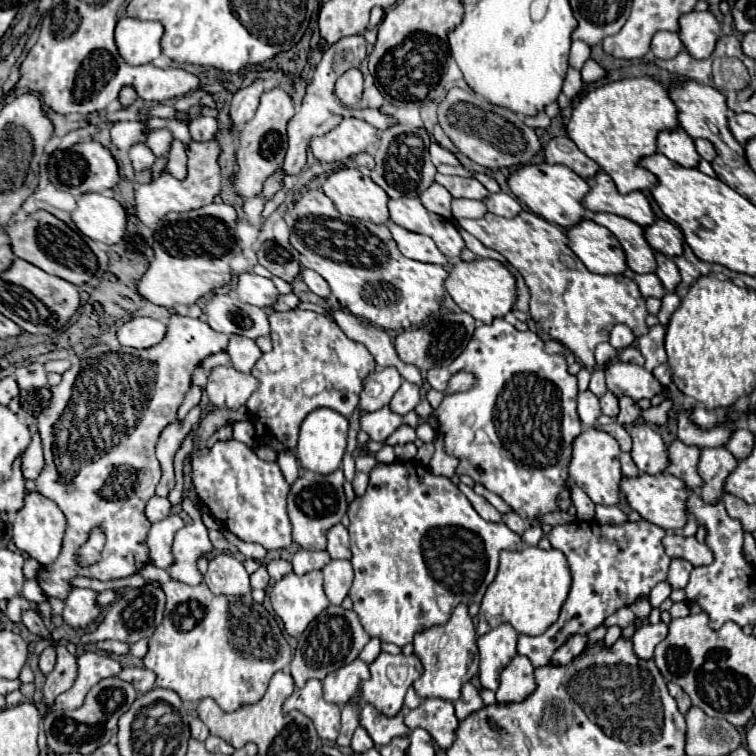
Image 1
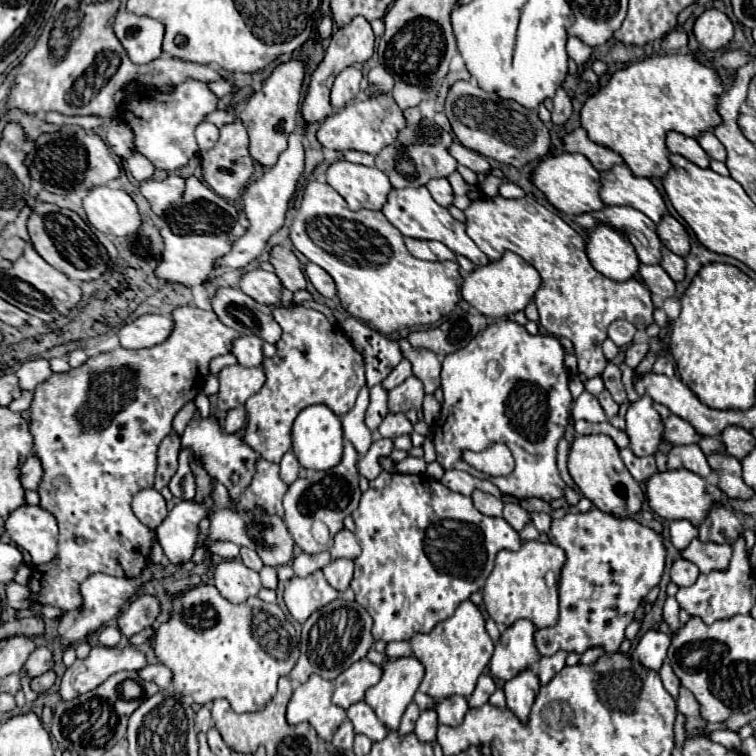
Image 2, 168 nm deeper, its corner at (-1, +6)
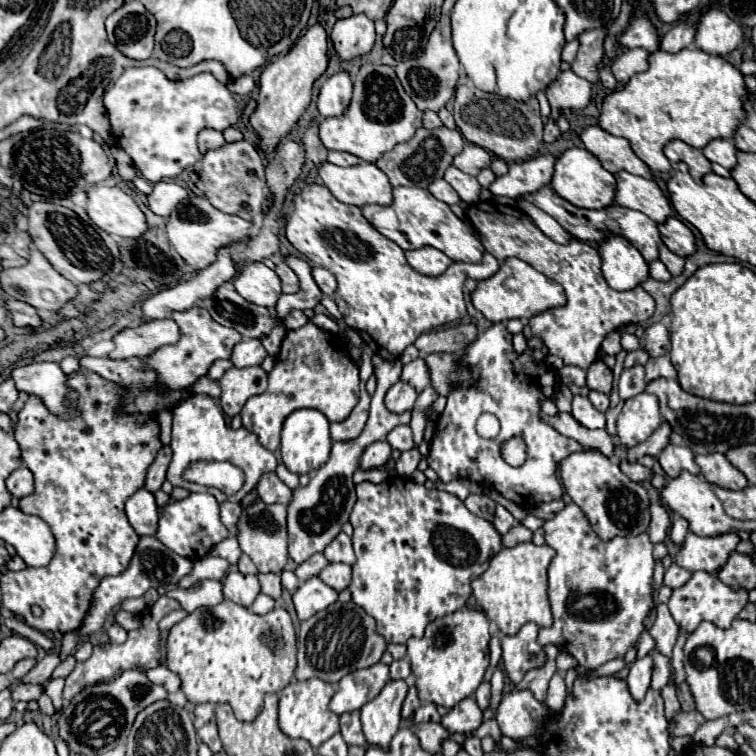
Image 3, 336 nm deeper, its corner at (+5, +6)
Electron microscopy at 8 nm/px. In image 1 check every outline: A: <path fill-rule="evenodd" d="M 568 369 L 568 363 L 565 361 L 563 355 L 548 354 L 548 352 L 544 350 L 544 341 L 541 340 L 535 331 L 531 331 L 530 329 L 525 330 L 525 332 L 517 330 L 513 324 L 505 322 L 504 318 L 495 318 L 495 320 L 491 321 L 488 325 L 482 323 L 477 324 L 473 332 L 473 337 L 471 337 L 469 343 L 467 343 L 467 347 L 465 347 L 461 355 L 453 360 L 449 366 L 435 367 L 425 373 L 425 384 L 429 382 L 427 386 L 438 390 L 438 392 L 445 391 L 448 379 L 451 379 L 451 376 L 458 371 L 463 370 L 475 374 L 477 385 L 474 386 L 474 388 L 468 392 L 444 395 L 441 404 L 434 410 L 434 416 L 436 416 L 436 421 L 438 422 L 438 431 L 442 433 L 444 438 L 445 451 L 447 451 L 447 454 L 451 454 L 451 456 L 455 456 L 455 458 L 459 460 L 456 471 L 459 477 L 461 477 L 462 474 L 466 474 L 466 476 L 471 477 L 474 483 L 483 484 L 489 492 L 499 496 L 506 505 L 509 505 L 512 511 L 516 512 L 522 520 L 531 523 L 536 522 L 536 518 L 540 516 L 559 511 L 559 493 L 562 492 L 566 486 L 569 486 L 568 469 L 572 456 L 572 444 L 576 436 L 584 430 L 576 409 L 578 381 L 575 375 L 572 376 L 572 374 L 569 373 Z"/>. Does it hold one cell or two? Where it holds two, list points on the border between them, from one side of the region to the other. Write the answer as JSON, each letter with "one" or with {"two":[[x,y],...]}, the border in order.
{"A":"one"}

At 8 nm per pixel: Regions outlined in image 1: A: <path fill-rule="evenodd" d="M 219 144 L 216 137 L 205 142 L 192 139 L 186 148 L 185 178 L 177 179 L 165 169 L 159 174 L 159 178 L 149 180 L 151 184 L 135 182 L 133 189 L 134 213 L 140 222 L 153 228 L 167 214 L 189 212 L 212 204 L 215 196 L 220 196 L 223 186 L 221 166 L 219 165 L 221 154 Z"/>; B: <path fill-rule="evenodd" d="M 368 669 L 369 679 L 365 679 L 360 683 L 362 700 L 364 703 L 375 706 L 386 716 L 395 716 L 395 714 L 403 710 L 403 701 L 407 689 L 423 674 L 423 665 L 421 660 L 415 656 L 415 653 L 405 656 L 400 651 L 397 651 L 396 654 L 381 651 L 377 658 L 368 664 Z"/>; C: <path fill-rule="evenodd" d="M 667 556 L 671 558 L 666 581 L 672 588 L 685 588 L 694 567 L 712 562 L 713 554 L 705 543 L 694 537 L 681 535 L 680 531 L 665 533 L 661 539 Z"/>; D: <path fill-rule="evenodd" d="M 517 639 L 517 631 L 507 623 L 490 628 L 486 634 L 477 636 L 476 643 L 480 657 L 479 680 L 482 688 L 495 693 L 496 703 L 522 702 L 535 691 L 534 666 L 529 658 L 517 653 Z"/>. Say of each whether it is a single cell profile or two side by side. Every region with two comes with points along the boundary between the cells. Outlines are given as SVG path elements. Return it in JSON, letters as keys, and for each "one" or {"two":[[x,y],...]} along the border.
{"A":"one","B":"one","C":{"two":[[671,559],[673,557],[686,559],[693,567]]},"D":{"two":[[517,653],[500,671],[499,683],[495,693]]}}

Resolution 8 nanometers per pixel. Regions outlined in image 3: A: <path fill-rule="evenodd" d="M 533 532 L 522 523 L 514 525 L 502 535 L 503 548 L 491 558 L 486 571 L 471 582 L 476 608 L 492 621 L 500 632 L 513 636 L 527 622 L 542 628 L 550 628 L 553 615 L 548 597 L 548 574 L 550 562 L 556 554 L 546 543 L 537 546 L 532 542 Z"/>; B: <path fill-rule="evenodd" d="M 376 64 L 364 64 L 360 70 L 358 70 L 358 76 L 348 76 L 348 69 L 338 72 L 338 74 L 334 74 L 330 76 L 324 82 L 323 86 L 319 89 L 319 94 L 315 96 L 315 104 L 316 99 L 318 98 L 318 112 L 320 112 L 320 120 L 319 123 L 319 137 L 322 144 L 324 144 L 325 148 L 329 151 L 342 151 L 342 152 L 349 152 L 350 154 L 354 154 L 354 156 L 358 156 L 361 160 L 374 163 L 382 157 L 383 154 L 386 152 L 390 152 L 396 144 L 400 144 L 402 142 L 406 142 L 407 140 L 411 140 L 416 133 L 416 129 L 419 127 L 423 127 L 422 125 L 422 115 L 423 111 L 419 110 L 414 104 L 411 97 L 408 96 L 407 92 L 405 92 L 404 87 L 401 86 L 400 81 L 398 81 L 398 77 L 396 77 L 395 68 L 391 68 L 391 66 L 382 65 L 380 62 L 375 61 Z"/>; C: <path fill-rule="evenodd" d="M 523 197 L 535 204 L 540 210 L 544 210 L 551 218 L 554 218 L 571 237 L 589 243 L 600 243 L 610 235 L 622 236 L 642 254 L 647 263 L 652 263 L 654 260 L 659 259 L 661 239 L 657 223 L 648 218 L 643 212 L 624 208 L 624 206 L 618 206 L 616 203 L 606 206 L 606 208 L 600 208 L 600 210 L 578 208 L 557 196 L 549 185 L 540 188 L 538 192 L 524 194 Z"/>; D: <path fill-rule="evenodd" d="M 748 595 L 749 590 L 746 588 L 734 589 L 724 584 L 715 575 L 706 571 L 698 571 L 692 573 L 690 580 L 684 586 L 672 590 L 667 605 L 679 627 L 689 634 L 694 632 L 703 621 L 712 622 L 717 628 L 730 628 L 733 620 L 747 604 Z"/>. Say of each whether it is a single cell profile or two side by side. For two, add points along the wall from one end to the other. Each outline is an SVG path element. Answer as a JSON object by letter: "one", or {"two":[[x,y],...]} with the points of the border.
{"A":{"two":[[531,541],[520,541],[513,546],[503,547]]},"B":{"two":[[353,76],[352,94],[348,106],[340,115],[320,118]]},"C":"one","D":"one"}

